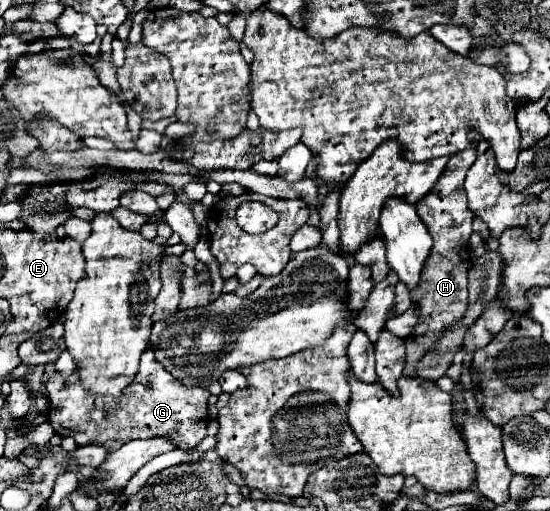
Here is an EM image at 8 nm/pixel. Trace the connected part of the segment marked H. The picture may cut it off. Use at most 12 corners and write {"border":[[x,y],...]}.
{"border":[[475,148],[449,158],[419,200],[433,236],[405,376],[467,310],[473,212],[463,182]]}

